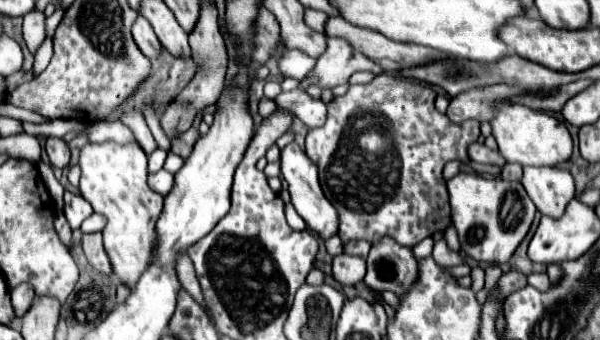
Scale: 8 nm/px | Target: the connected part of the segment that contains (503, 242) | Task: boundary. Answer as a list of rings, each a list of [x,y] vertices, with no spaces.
[[[457,173],[447,181],[447,189],[451,221],[459,233],[461,251],[481,263],[507,263],[527,235],[537,211],[523,185],[517,181],[485,179],[475,173]]]

